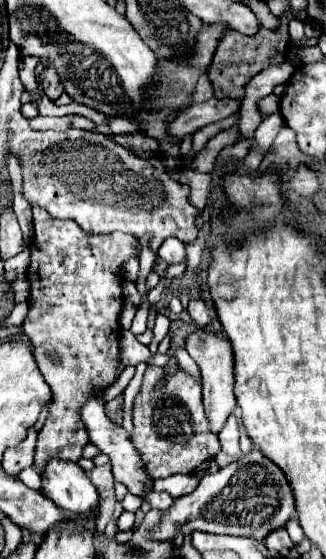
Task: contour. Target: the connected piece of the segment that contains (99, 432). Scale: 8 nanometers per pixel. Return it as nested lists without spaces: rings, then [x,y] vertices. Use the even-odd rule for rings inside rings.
[[[89,398],[89,400],[81,406],[81,420],[83,420],[85,428],[87,428],[89,442],[95,444],[103,454],[109,456],[111,466],[113,466],[113,476],[115,476],[115,480],[123,482],[123,484],[127,486],[127,490],[129,490],[131,494],[137,494],[137,496],[143,494],[143,486],[151,488],[151,480],[153,480],[153,478],[145,472],[143,462],[139,462],[139,452],[137,452],[135,446],[131,444],[129,434],[127,434],[123,428],[115,426],[115,424],[107,418],[107,414],[105,414],[105,402],[103,402],[103,400],[99,400],[99,398]]]

